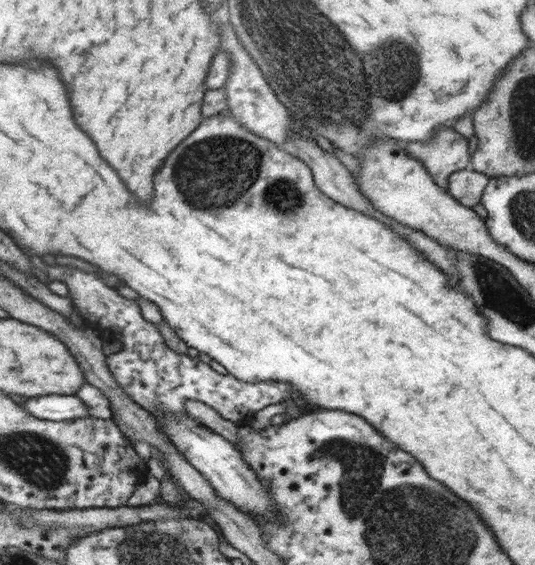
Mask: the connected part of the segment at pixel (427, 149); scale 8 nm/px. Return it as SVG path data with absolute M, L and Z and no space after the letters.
M453 126L439 128L430 141L406 144L409 156L422 162L425 170L441 188L448 190L448 176L470 164L468 138L458 134Z

